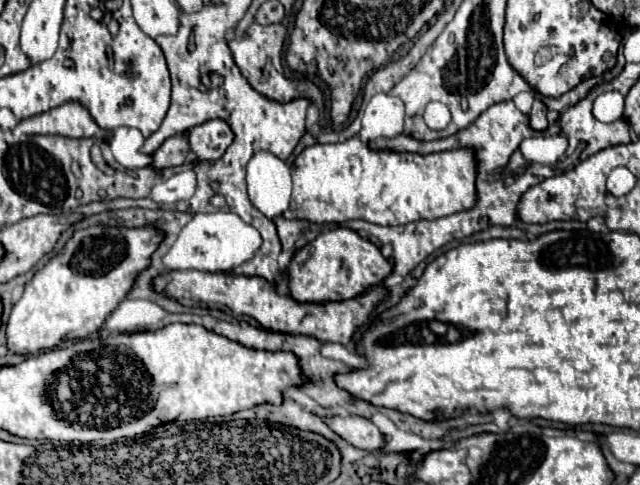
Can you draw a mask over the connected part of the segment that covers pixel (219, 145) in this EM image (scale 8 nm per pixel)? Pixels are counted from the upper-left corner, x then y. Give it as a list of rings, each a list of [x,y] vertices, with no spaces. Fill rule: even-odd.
[[[223,120],[203,122],[187,132],[191,152],[199,160],[217,160],[223,156],[227,146],[233,142],[233,132]]]

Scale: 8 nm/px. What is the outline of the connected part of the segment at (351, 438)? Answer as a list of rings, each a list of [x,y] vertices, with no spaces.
[[[325,416],[323,420],[337,436],[359,450],[373,452],[383,448],[383,434],[371,420],[363,416]]]

